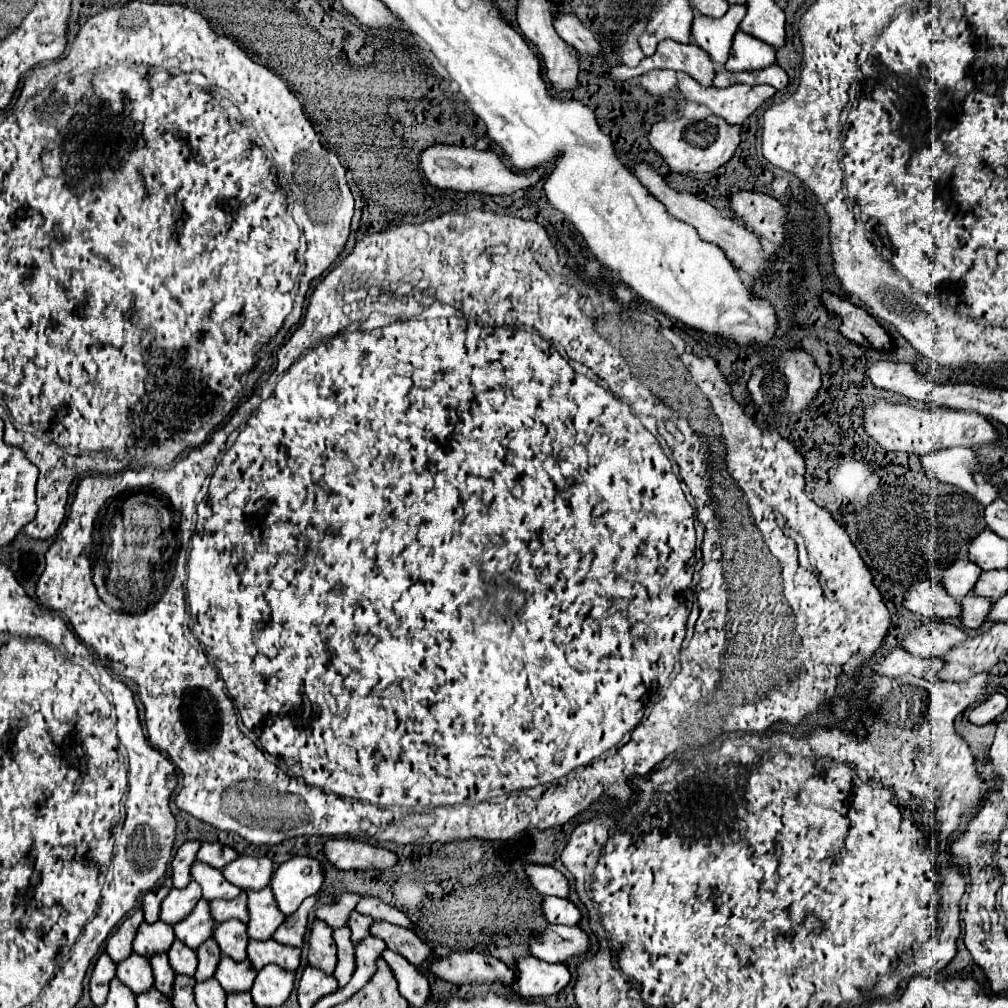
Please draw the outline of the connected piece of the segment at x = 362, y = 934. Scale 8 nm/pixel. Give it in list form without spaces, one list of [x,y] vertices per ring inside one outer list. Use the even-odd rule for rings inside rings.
[[[354,912],[350,916],[350,930],[352,930],[352,942],[358,944],[358,940],[364,940],[366,936],[370,936],[370,924],[374,924],[372,918],[368,916],[362,916],[358,912]]]

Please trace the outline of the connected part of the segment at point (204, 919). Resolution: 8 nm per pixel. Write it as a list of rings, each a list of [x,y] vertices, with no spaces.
[[[200,900],[188,918],[174,924],[174,934],[178,940],[182,940],[186,946],[194,950],[198,948],[198,944],[202,944],[202,940],[212,938],[214,928],[216,924],[214,918],[210,916],[208,900]]]

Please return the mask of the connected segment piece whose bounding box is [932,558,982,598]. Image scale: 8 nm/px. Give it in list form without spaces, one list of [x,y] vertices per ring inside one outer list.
[[[964,558],[964,560],[956,560],[944,572],[942,578],[938,574],[932,574],[932,580],[940,582],[954,598],[960,598],[960,596],[966,596],[974,588],[980,574],[982,574],[982,568],[978,568],[974,562]]]

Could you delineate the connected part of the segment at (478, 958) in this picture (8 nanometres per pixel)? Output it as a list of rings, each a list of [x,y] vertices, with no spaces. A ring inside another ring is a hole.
[[[454,952],[428,964],[430,972],[452,984],[492,984],[498,982],[510,992],[514,970],[502,960],[478,952]]]

